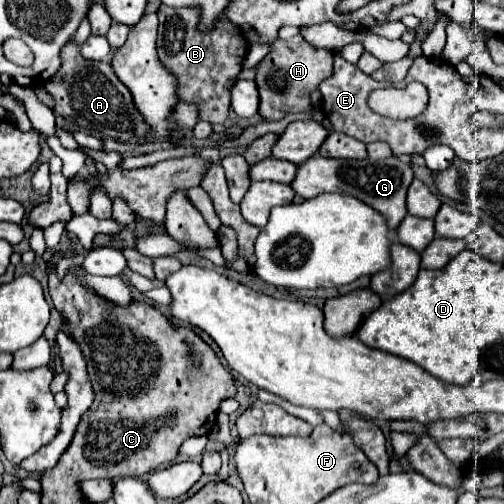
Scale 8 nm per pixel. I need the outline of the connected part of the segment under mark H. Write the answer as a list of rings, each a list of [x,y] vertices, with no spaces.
[[[299,34],[289,40],[275,38],[273,42],[267,42],[267,46],[271,52],[255,66],[255,84],[261,96],[259,114],[265,120],[281,120],[289,112],[309,110],[311,92],[315,92],[321,80],[333,72],[333,52],[309,46],[309,42],[305,42]]]

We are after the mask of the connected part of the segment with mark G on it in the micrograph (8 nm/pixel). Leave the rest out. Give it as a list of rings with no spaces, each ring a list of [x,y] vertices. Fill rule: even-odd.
[[[315,154],[313,158],[305,160],[297,166],[297,178],[293,178],[291,188],[295,194],[303,198],[315,198],[321,192],[345,192],[349,196],[361,198],[365,204],[375,208],[387,218],[387,224],[395,230],[399,222],[405,218],[405,194],[413,180],[413,170],[409,164],[397,160],[395,156],[387,160],[373,162],[369,158],[365,160],[335,160],[335,158],[321,158],[321,154]]]

